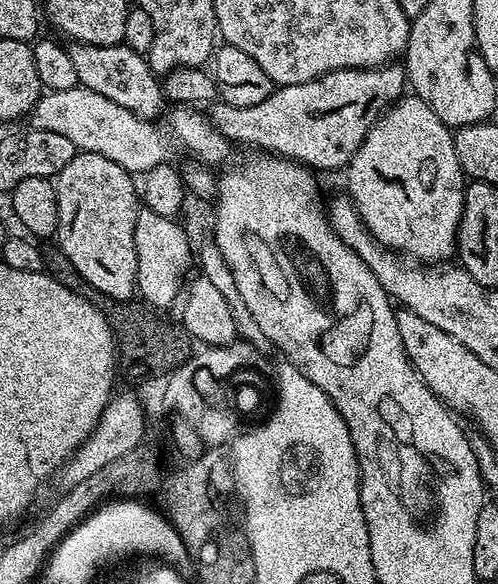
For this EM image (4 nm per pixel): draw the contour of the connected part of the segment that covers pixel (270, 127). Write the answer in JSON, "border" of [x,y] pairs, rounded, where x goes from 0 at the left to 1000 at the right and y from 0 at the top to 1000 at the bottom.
{"border":[[[773,110],[745,120],[667,120],[661,127],[608,140],[548,152],[526,178],[498,182],[462,180],[436,171],[414,188],[414,200],[428,221],[440,224],[462,243],[490,243],[506,253],[544,260],[566,271],[584,271],[629,293],[675,291],[697,286],[699,276],[719,260],[727,240],[757,202],[813,159],[815,122],[803,110]]]}

